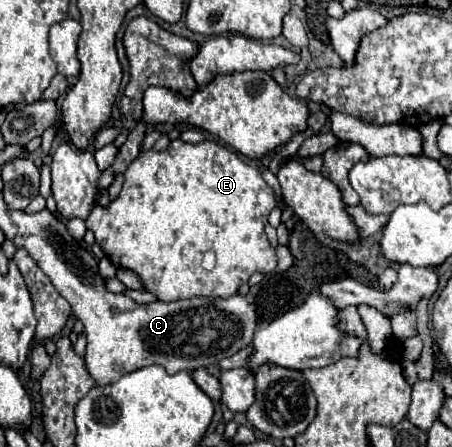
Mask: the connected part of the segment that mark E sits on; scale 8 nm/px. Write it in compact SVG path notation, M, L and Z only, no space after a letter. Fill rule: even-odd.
M175 139L169 143L169 147L165 151L143 151L131 165L129 169L125 171L125 183L123 183L123 189L121 189L121 195L111 201L111 205L107 209L103 209L101 205L95 205L91 215L87 217L87 229L91 229L95 233L95 239L97 243L103 247L103 251L107 253L107 257L113 261L113 265L117 267L125 267L125 269L131 269L139 275L139 279L143 281L145 289L151 291L153 295L157 295L159 301L177 301L177 299L191 299L191 297L231 297L237 293L237 289L247 283L247 279L259 271L259 273L271 273L275 267L277 267L277 259L275 259L275 249L269 245L267 241L267 235L263 231L265 223L267 223L267 217L271 213L271 209L277 205L277 199L275 199L275 193L273 189L263 181L261 173L247 165L245 161L241 161L235 153L231 153L229 149L225 149L225 145L221 143L215 143L215 141L203 141L203 143L197 143L197 145L191 145L191 143L183 143L181 139ZM213 249L217 261L215 261L215 267L211 271L207 271L203 267L203 255L205 251Z

